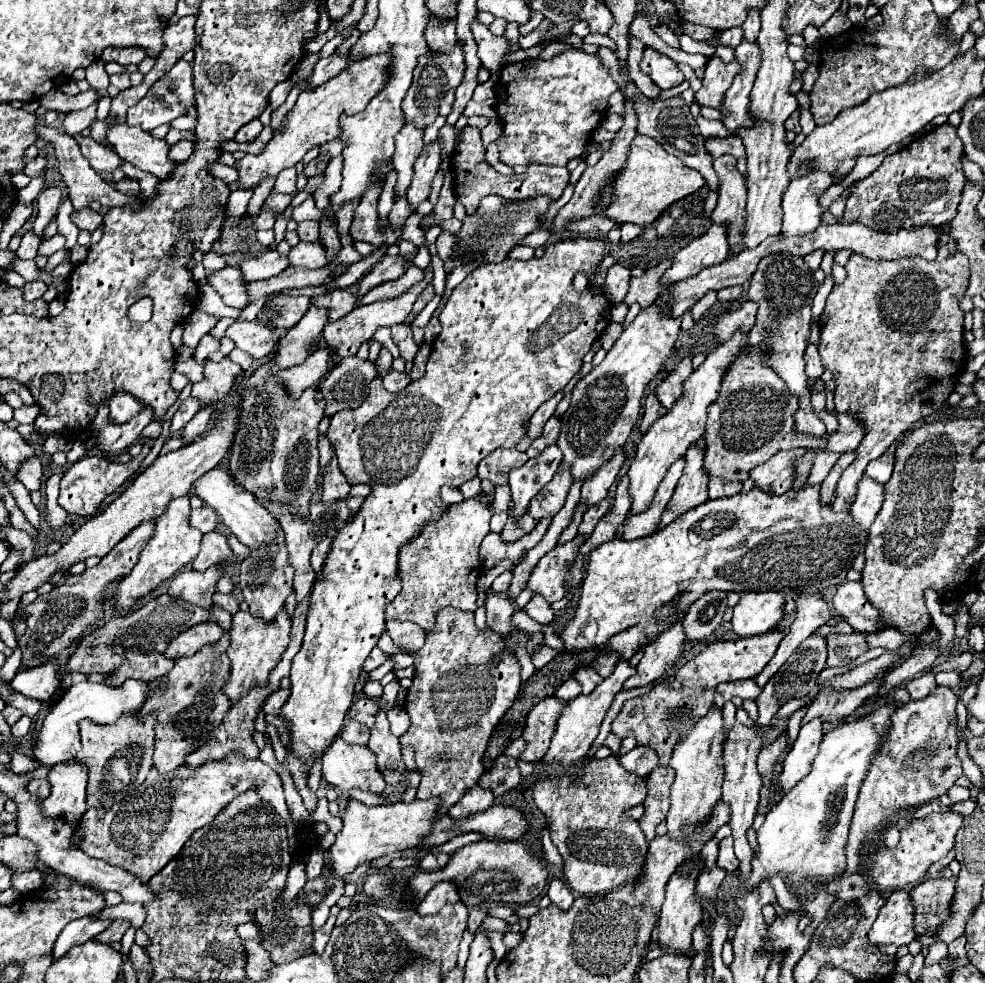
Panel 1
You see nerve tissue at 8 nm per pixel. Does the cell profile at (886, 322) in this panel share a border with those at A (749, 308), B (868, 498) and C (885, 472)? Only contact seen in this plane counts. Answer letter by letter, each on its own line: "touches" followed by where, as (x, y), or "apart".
A: apart
B: touches (856, 493)
C: touches (871, 461)

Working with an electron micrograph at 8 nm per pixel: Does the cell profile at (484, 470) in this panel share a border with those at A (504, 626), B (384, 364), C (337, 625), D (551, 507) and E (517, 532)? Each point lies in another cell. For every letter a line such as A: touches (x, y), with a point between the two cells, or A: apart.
A: apart
B: apart
C: touches (491, 452)
D: apart
E: apart

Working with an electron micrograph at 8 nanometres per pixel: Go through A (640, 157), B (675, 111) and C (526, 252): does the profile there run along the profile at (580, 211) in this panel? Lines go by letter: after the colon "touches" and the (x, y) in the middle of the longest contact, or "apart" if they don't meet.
A: touches (624, 158)
B: touches (635, 111)
C: apart

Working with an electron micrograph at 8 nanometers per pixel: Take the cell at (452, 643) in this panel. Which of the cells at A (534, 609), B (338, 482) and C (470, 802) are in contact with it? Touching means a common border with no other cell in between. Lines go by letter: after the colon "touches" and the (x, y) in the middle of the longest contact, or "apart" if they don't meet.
A: apart
B: apart
C: touches (461, 798)

